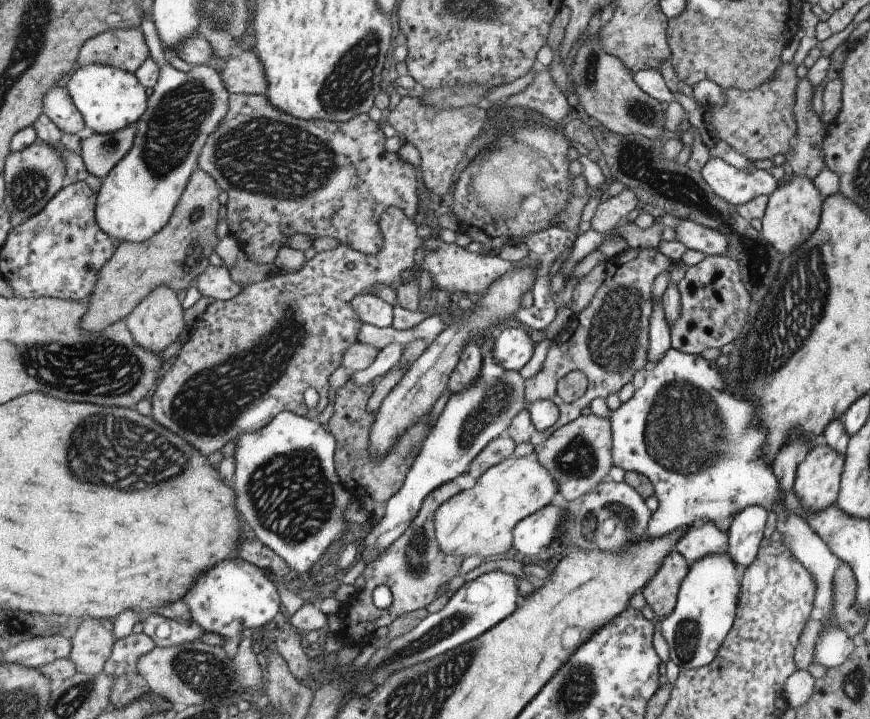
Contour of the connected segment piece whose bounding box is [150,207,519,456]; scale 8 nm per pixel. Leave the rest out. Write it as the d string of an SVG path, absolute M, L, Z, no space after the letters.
M390 207L388 210L383 212L381 216L381 221L379 222L381 233L383 234L383 247L377 255L367 255L366 253L360 253L351 249L348 245L338 245L336 249L331 251L324 251L322 253L316 253L314 258L308 259L301 269L295 273L284 273L278 272L278 275L275 278L270 278L258 282L256 284L247 285L243 288L241 293L238 293L238 296L231 298L227 301L215 301L210 304L207 309L193 322L193 325L190 326L189 339L184 343L180 354L174 364L172 364L170 370L158 381L154 387L154 394L150 398L152 404L152 416L156 422L160 422L164 428L168 428L170 432L181 436L186 442L190 442L198 452L202 452L204 456L212 454L221 450L221 448L230 440L235 440L238 435L247 432L256 432L260 428L265 427L274 416L276 416L280 411L290 411L300 416L306 416L306 404L304 403L304 392L308 388L314 388L317 390L319 400L316 406L318 414L326 408L328 404L328 390L331 388L329 383L330 375L340 366L342 366L342 358L345 350L350 346L356 343L356 334L358 329L362 326L363 322L360 320L360 317L355 313L355 310L351 306L351 302L356 295L361 295L364 293L372 293L377 296L375 292L375 284L382 283L387 284L390 288L395 290L397 286L401 283L402 272L405 270L412 269L414 271L414 277L420 277L422 270L428 270L431 272L432 280L442 290L447 290L448 292L463 291L464 293L469 293L471 297L482 295L492 283L495 283L498 279L503 277L506 273L511 271L518 271L519 264L518 262L510 262L500 257L491 257L488 255L482 255L480 253L470 253L467 252L464 247L459 247L456 243L445 243L439 237L430 239L424 244L426 257L420 268L414 270L414 254L420 244L424 240L423 235L420 233L420 229L417 221L412 221L409 219L409 216L406 216L406 213L398 207Z

